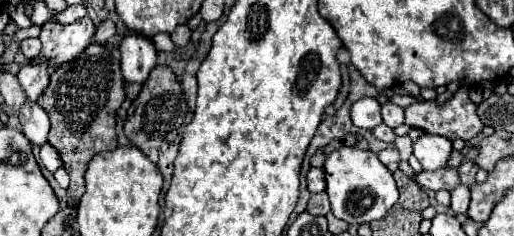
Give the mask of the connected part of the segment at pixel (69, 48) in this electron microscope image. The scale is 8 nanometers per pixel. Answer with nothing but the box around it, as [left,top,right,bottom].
[30,17,96,71]

